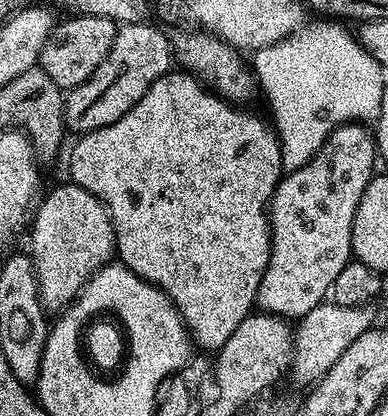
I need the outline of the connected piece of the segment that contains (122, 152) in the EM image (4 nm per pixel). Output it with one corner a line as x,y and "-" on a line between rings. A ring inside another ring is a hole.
173,69
170,70
167,75
160,75
160,77
157,78
151,86
149,86
147,93
143,93
143,97
139,97
139,101
136,105
134,105
134,107
127,113
123,113
123,117
119,117
119,121
115,121
103,129
95,129
94,131
84,132
84,134
78,138
81,140
74,145
73,152
69,155
68,178
72,180
72,182
77,183
83,189
87,189
87,193
91,193
99,202
104,203
105,206
109,208
109,216
113,218
113,232
117,238
117,250
115,252
116,258
120,260
120,262
124,263
127,269
131,269
134,273
136,273
140,279
145,280
146,283
154,283
155,286
161,288
163,293
167,293
167,297
175,305
177,312
181,314
181,319
185,323
185,326
189,328
189,334
192,342
205,353
216,353
220,351
222,345
224,345
227,341
227,337
231,337
231,333
235,333
235,329
239,329
239,321
246,319
254,310
257,302
259,281
263,281
263,273
267,269
267,261
269,260
269,213
267,208
269,205
269,198
275,193
277,183
281,180
281,176
283,174
283,168
281,166
281,142
277,139
276,130
274,130
268,122
265,124
259,116
252,115
251,112
245,110
249,109
242,109
240,106
230,103
228,99
221,98
216,91
206,87
205,84
197,78
197,76
182,73
180,70

